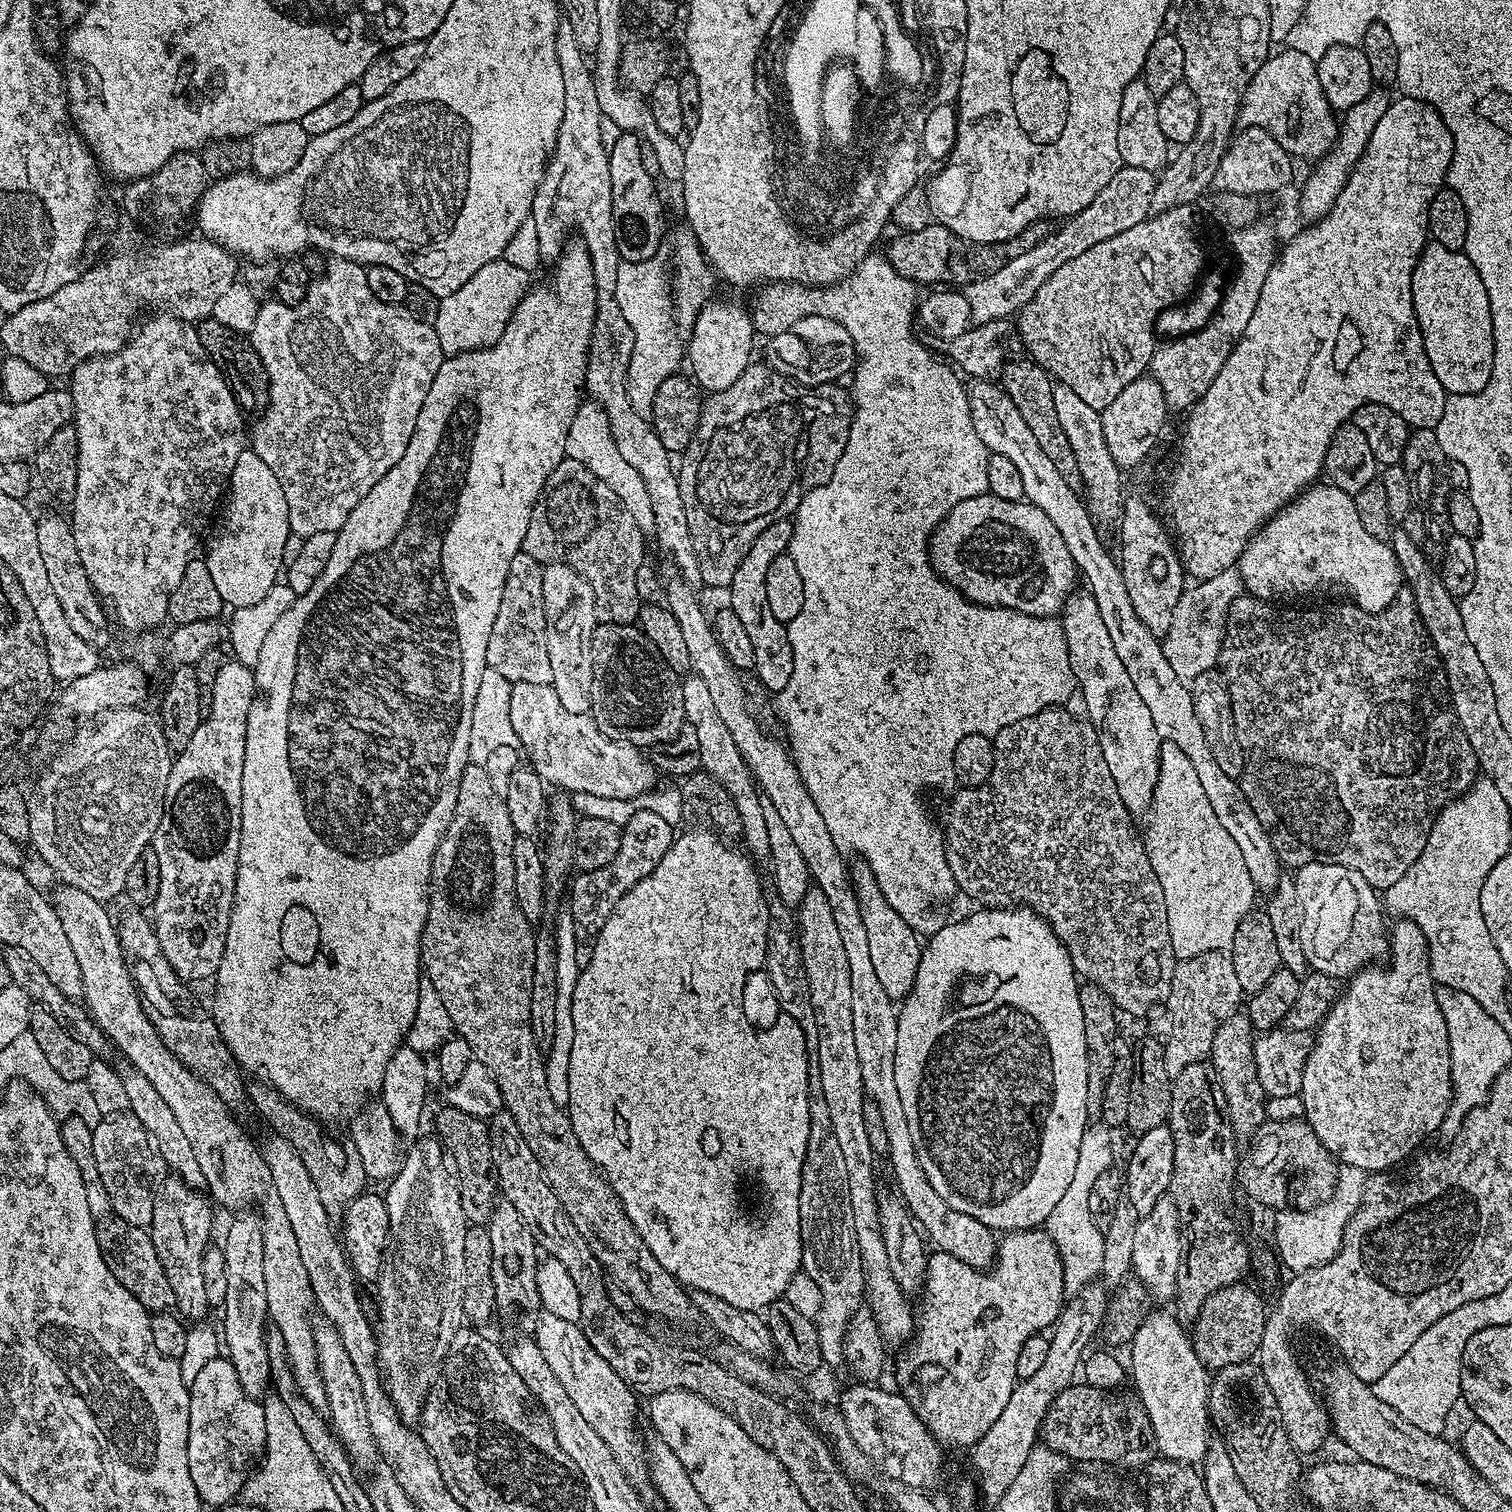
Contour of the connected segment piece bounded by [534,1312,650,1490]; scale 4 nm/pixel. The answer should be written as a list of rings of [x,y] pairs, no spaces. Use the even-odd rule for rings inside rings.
[[[544,1312],[536,1322],[534,1339],[538,1350],[542,1350],[542,1358],[546,1358],[550,1370],[558,1374],[558,1382],[566,1386],[574,1406],[582,1410],[582,1418],[586,1418],[586,1422],[598,1430],[602,1442],[610,1446],[628,1481],[641,1490],[647,1489],[647,1484],[648,1487],[650,1484],[650,1468],[646,1463],[645,1441],[640,1441],[640,1432],[636,1429],[637,1393],[628,1387],[623,1376],[612,1369],[610,1362],[606,1362],[606,1358],[602,1358],[602,1354],[590,1346],[584,1329],[575,1319]]]

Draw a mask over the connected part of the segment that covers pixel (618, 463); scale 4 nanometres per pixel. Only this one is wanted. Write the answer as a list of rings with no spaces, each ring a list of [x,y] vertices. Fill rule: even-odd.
[[[593,400],[581,401],[579,410],[571,420],[566,434],[565,457],[586,466],[596,478],[601,478],[610,490],[614,491],[630,516],[637,523],[645,536],[653,535],[656,531],[655,499],[651,489],[645,484],[639,467],[628,464],[618,448],[610,430],[608,416],[602,406]]]

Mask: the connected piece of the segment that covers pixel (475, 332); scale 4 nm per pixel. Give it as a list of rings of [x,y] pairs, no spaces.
[[[501,258],[482,266],[482,270],[478,270],[478,274],[474,274],[474,278],[470,278],[470,282],[465,282],[459,290],[454,290],[454,294],[440,297],[434,327],[445,357],[491,348],[498,343],[518,302],[529,291],[528,280],[530,273]]]

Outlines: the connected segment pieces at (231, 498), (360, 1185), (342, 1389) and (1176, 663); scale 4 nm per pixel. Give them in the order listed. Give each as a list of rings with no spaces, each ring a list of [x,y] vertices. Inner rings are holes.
[[[250,450],[238,454],[238,462],[234,462],[234,470],[228,479],[226,489],[226,504],[228,509],[224,512],[224,517],[220,520],[220,529],[216,532],[216,537],[212,540],[212,545],[208,548],[206,559],[210,578],[214,581],[214,587],[218,589],[218,594],[222,594],[222,602],[229,609],[236,609],[244,606],[252,606],[265,598],[266,592],[275,586],[281,579],[284,568],[284,551],[286,542],[292,535],[292,527],[288,521],[288,511],[286,510],[286,494],[282,494],[282,485],[278,483],[278,478]]]
[[[252,1082],[247,1085],[247,1090],[247,1101],[256,1107],[257,1114],[272,1127],[271,1131],[277,1136],[286,1138],[290,1146],[298,1150],[298,1158],[302,1158],[302,1166],[306,1166],[314,1187],[318,1189],[318,1198],[322,1206],[326,1206],[329,1217],[343,1217],[345,1208],[350,1202],[354,1202],[354,1198],[358,1198],[366,1191],[366,1185],[370,1180],[354,1144],[352,1142],[343,1144],[342,1141],[335,1140],[324,1129],[327,1127],[321,1121],[298,1105],[291,1104],[276,1088],[271,1088],[263,1082]]]
[[[317,1323],[312,1333],[320,1363],[320,1377],[326,1390],[326,1402],[328,1403],[326,1412],[330,1417],[331,1425],[353,1457],[361,1456],[362,1459],[368,1460],[372,1455],[377,1455],[378,1445],[372,1438],[370,1418],[366,1416],[366,1398],[362,1396],[362,1382],[358,1380],[354,1362],[350,1362],[350,1354],[346,1354],[346,1346],[342,1346],[342,1338],[332,1324]]]
[[[1239,567],[1222,570],[1222,574],[1214,574],[1214,578],[1185,587],[1178,598],[1178,606],[1174,606],[1174,622],[1170,622],[1170,630],[1162,638],[1166,659],[1178,678],[1191,682],[1198,678],[1198,674],[1206,674],[1206,670],[1220,664],[1224,622],[1228,619],[1230,606],[1243,592]]]

